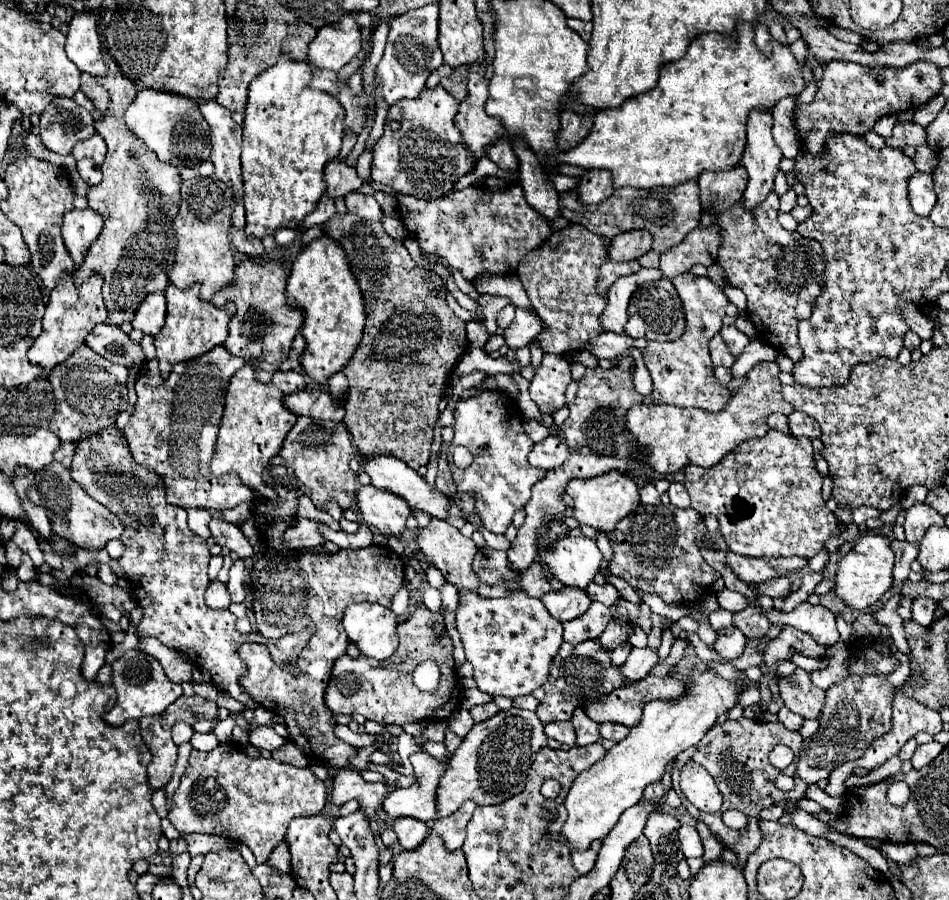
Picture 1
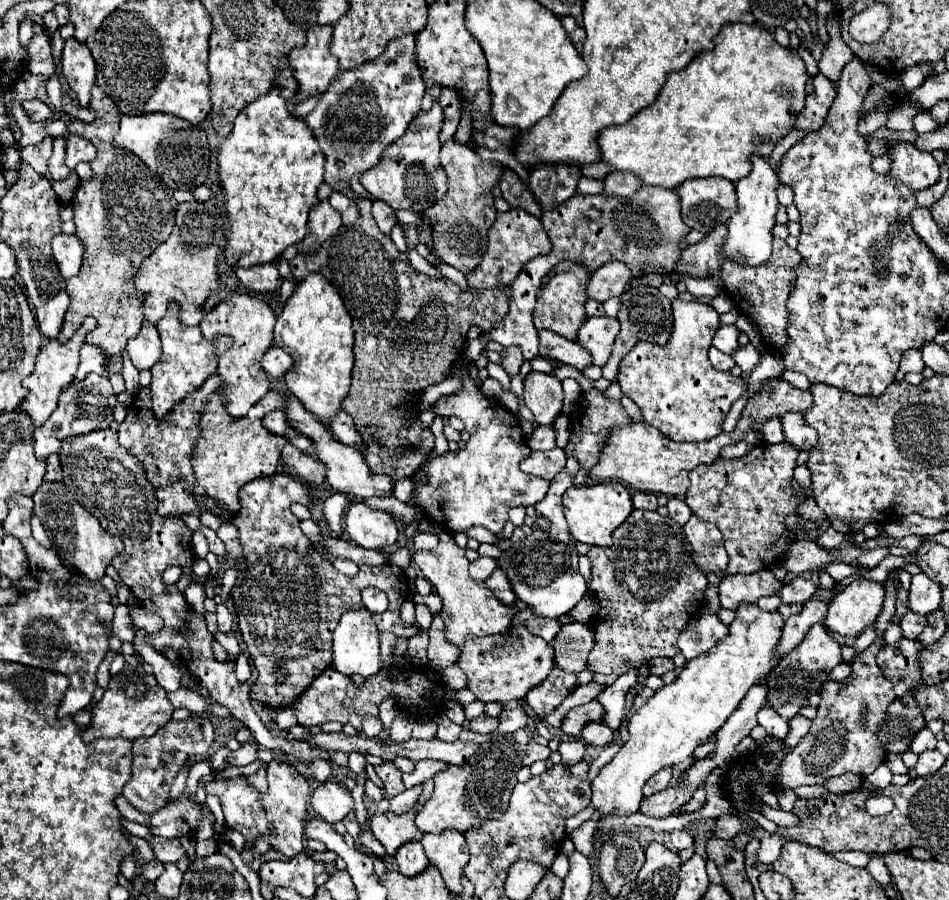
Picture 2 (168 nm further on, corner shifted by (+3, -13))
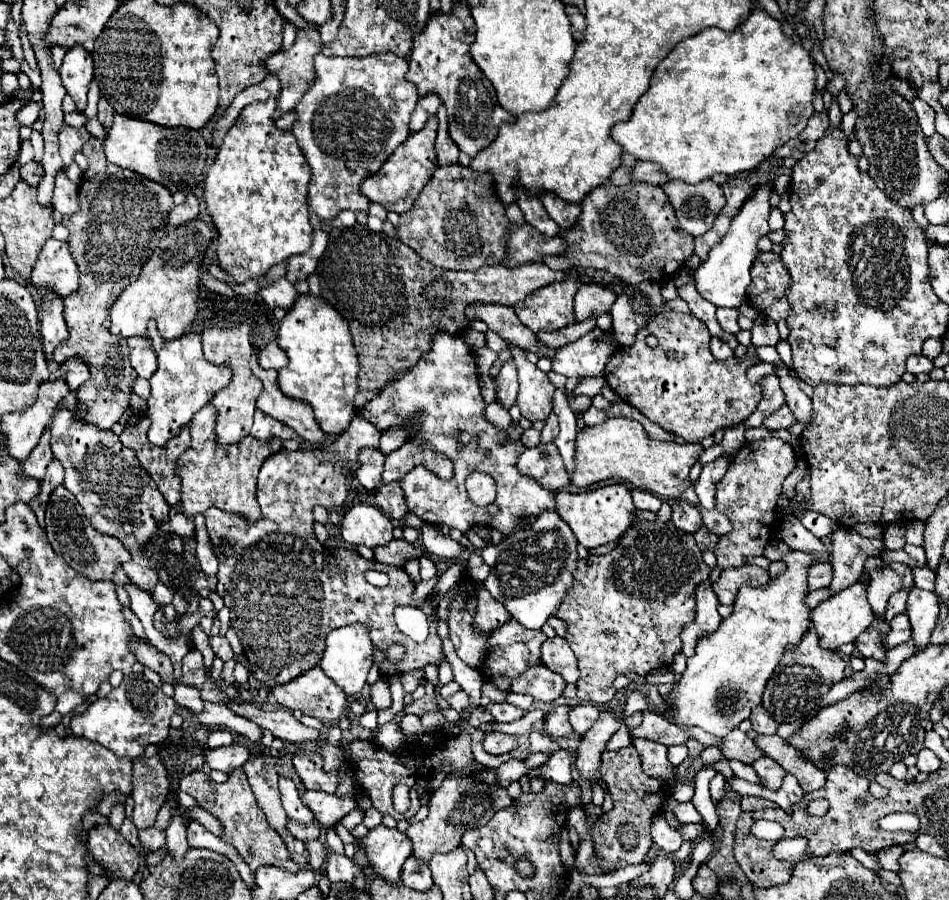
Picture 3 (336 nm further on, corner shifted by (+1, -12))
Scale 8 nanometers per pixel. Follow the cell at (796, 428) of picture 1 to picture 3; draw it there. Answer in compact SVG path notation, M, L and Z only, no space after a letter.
M787 366L777 368L777 374L779 374L779 380L781 380L781 388L783 388L783 392L785 392L787 406L789 406L791 412L795 414L797 422L803 424L803 428L809 428L809 424L811 424L811 420L813 420L813 406L811 406L809 396L799 388L797 378L791 376L791 372L789 372Z

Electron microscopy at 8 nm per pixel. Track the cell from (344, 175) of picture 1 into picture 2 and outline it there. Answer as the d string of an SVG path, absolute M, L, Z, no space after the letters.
M321 201L315 205L315 209L309 215L309 237L297 245L299 253L311 253L321 243L325 243L337 229L341 227L341 215L327 205L327 201Z

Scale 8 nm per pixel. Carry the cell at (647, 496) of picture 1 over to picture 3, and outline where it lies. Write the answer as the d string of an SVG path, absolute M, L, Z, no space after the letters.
M633 490L633 502L637 510L653 510L657 512L661 508L661 498L651 494L651 492L643 492L643 490Z

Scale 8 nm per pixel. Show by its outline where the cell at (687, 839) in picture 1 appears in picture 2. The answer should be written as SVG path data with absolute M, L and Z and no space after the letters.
M671 831L671 843L673 843L675 849L683 851L683 849L693 845L693 839L691 839L691 835L687 831Z

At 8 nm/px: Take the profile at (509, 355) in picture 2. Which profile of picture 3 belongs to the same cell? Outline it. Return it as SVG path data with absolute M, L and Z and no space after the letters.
M513 358L507 360L507 362L503 362L501 372L495 378L495 382L497 382L497 400L503 402L505 408L511 408L513 402L515 402L515 396L517 396L517 388L519 388L517 368L515 368Z

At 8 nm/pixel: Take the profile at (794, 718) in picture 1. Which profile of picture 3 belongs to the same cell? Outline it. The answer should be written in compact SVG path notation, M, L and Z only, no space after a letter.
M763 706L751 712L751 722L753 722L753 730L759 734L775 734L779 728L779 724L773 720L773 716Z

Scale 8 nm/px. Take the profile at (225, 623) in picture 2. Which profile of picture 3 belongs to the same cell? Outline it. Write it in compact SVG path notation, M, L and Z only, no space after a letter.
M211 636L211 638L209 638L209 644L211 644L211 648L215 650L215 654L221 656L223 660L235 658L235 652L231 650L231 644L227 642L225 636Z

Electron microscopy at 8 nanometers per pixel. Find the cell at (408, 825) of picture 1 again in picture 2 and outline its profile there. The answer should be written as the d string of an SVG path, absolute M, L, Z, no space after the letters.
M411 841L409 845L403 845L397 851L395 861L399 865L399 873L405 877L415 877L429 867L429 861L427 861L425 851L421 849L419 841Z

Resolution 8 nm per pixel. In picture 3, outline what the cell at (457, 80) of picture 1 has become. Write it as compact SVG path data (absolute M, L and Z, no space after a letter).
M439 104L439 112L437 112L437 118L439 118L439 130L437 130L437 158L439 158L439 164L449 164L449 162L455 162L459 158L459 146L451 140L451 136L447 136L447 112L443 108L443 104Z

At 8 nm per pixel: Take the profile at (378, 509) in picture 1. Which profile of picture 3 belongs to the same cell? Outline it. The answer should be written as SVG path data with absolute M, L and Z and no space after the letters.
M355 504L343 516L341 534L349 544L365 544L369 548L383 546L393 540L393 522L377 506Z

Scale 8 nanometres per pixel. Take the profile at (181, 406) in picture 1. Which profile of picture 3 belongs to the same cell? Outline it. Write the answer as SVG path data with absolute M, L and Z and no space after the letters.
M189 426L183 428L183 432L179 436L175 436L175 440L169 440L165 446L155 446L151 444L147 438L137 436L131 432L127 432L127 428L123 430L123 434L119 436L121 444L131 448L141 466L149 472L149 476L155 480L159 492L163 494L163 498L167 500L169 506L177 506L181 500L181 484L179 484L179 476L175 472L175 464L177 458L189 448Z

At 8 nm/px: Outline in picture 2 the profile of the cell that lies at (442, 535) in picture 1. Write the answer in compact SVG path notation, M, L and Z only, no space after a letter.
M441 533L439 535L439 545L433 551L417 551L413 557L415 565L421 569L421 573L433 583L433 587L437 589L439 597L443 599L443 623L445 623L445 639L453 645L457 645L459 649L463 647L465 639L469 635L475 637L485 637L485 635L497 635L507 631L511 625L511 617L515 611L525 609L525 605L513 605L513 609L505 609L505 605L501 605L499 601L493 601L493 593L489 593L489 589L485 589L485 583L473 581L467 567L469 561L465 557L465 549L461 549L449 533Z

